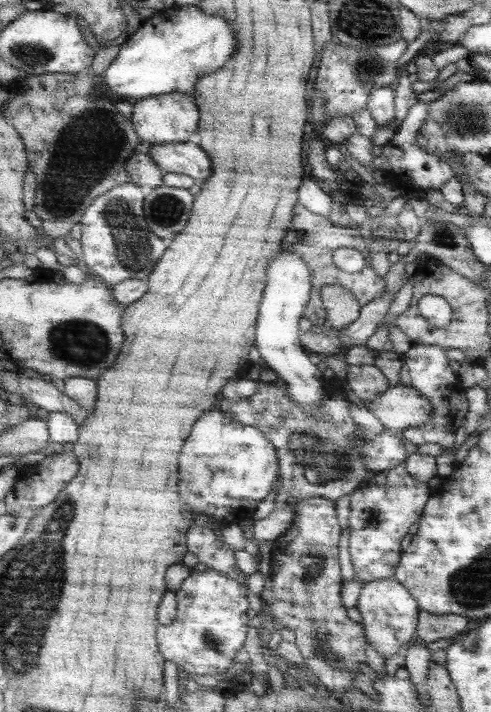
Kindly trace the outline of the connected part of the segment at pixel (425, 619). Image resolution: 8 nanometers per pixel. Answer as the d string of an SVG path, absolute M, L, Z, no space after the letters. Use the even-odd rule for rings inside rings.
M418 609L414 636L417 640L428 643L442 639L456 639L472 624L465 616L456 614L431 614Z

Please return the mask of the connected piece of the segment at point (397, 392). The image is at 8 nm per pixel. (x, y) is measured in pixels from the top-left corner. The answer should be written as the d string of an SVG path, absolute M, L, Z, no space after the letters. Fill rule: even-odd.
M391 385L380 397L373 401L358 403L365 405L381 422L385 431L402 431L405 428L415 428L429 420L432 411L430 403L407 385Z

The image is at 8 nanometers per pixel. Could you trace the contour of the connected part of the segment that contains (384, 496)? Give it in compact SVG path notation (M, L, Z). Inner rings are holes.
M402 463L371 475L365 486L350 494L348 553L357 580L365 583L392 578L402 553L401 540L407 534L407 528L419 519L429 494L431 487L409 476Z

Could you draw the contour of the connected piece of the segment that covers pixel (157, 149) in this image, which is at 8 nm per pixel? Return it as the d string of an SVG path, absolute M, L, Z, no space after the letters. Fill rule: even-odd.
M161 142L149 147L149 154L161 167L163 174L186 174L202 184L213 172L211 156L201 144L187 142Z

